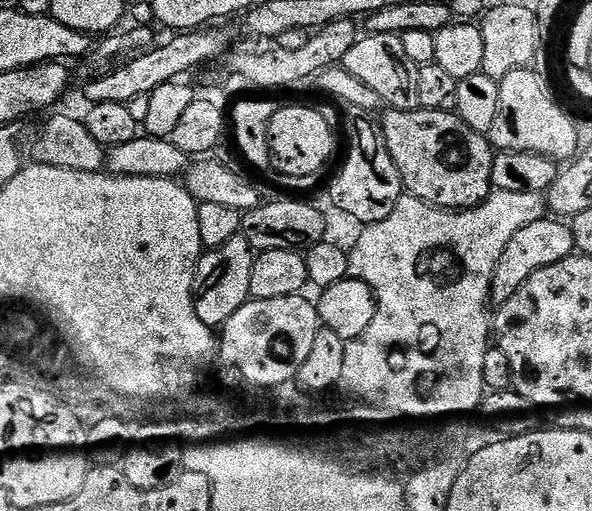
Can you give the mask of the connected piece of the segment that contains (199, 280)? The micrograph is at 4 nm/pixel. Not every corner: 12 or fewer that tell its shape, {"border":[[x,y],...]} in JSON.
{"border":[[243,234],[205,250],[194,273],[198,321],[213,329],[249,302]]}

